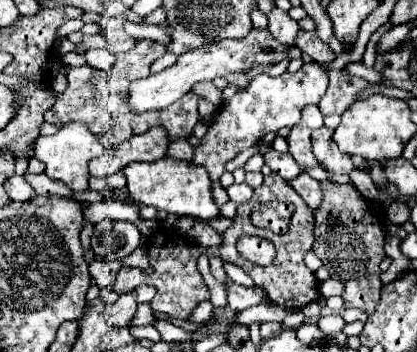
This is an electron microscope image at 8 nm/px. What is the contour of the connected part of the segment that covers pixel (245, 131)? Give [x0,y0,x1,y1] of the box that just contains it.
[193,63,327,207]

